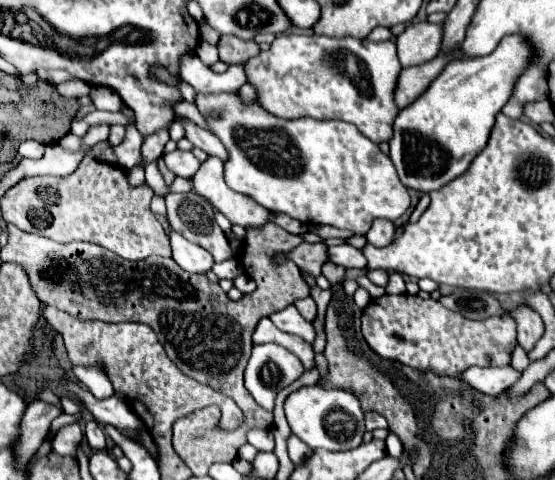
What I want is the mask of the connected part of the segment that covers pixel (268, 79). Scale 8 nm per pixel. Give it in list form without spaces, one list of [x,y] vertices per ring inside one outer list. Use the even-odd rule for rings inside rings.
[[[284,33],[274,39],[268,51],[258,53],[244,63],[248,83],[256,89],[258,103],[272,115],[282,119],[300,119],[312,117],[320,121],[340,119],[358,127],[358,131],[374,141],[376,145],[392,139],[392,123],[398,115],[394,101],[394,89],[398,75],[402,71],[396,57],[394,41],[374,43],[368,39],[356,37],[326,37],[326,35],[302,35],[302,33]]]

